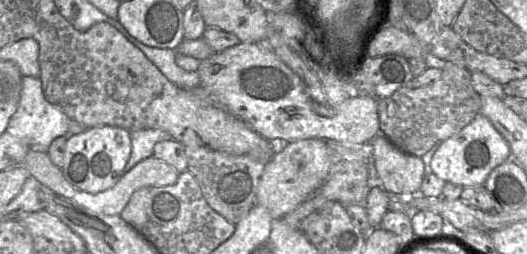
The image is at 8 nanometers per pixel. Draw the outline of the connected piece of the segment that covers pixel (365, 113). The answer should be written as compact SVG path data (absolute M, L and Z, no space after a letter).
M265 40L259 42L240 42L221 52L200 61L196 71L199 85L214 94L224 108L245 121L251 128L267 140L281 139L294 142L303 139L318 138L336 140L353 144L370 143L380 133L378 99L370 96L350 97L335 108L333 117L322 117L312 108L314 102L306 93L301 79L285 65Z

